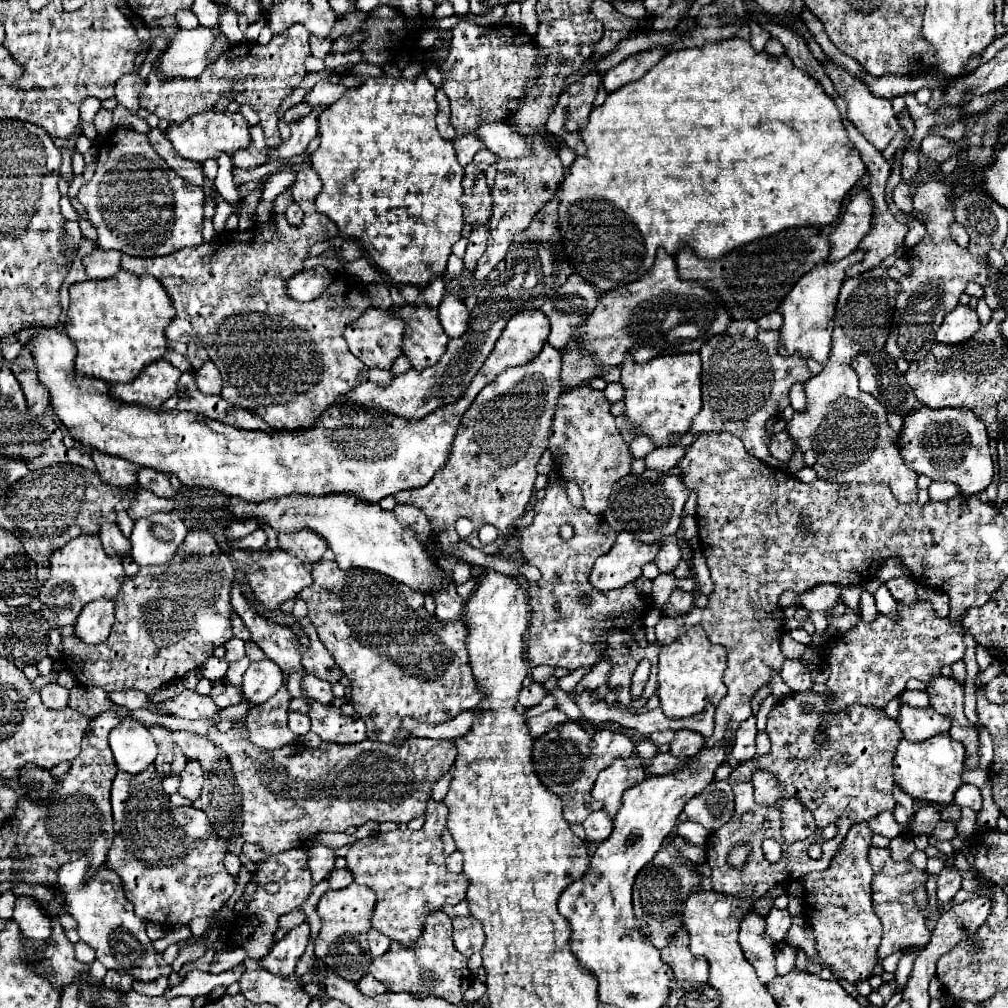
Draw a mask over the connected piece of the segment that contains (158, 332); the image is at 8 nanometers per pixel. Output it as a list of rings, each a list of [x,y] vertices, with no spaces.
[[[118,271],[100,281],[82,281],[70,287],[70,309],[66,335],[76,343],[76,373],[102,379],[106,383],[130,383],[146,363],[158,361],[166,353],[164,329],[176,311],[164,287],[152,275]]]

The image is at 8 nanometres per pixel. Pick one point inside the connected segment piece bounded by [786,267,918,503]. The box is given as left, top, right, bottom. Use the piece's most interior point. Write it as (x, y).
(843, 434)

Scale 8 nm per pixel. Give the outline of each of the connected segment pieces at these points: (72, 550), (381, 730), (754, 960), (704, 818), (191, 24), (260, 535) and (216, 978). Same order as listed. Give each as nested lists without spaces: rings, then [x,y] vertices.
[[[80,535],[66,543],[62,549],[54,551],[50,557],[50,579],[40,589],[40,603],[44,619],[60,629],[74,625],[82,607],[94,599],[114,599],[124,583],[124,569],[120,559],[110,559],[98,535]]]
[[[318,561],[312,569],[314,583],[298,597],[308,605],[308,619],[318,631],[320,641],[334,657],[336,665],[344,671],[352,685],[352,707],[366,723],[366,735],[372,741],[402,745],[410,739],[404,731],[402,719],[412,717],[422,723],[438,725],[454,719],[462,711],[474,709],[482,693],[474,681],[468,665],[468,651],[464,647],[466,625],[462,621],[438,621],[424,609],[424,593],[406,587],[386,575],[350,569],[342,571],[334,561]]]
[[[750,911],[740,927],[740,947],[746,959],[754,965],[758,979],[766,985],[776,977],[774,941],[766,935],[764,919]]]
[[[712,781],[700,795],[690,799],[684,807],[690,821],[700,823],[708,831],[718,831],[734,815],[734,795],[730,783]]]
[[[184,9],[184,11],[180,11],[180,15],[176,17],[176,25],[178,25],[180,29],[196,29],[196,27],[198,27],[198,19],[196,19],[196,15],[194,15],[190,9]]]
[[[262,529],[254,531],[248,535],[248,541],[230,541],[230,547],[240,547],[240,549],[262,549],[266,545],[266,533]]]
[[[234,967],[226,973],[220,975],[212,975],[212,973],[204,973],[198,969],[192,969],[186,973],[184,981],[180,985],[170,985],[164,991],[166,999],[174,999],[178,995],[190,995],[190,997],[198,997],[198,995],[208,995],[212,989],[220,987],[220,985],[230,985],[236,983],[240,975],[240,967]]]

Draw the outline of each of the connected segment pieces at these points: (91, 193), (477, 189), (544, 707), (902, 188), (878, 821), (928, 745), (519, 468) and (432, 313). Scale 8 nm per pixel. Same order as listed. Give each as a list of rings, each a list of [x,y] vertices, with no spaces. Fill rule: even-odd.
[[[118,127],[114,131],[120,131],[120,141],[118,137],[114,137],[114,145],[106,145],[100,149],[92,181],[84,185],[76,195],[84,205],[86,219],[98,229],[98,247],[116,249],[134,257],[162,257],[184,247],[198,247],[202,243],[206,201],[202,187],[178,177],[172,169],[168,169],[166,161],[152,151],[144,133],[124,127]]]
[[[472,163],[464,171],[466,171],[462,179],[464,195],[460,197],[460,205],[464,209],[466,223],[478,227],[484,225],[492,215],[492,195],[486,185],[486,177],[482,173],[476,173]]]
[[[546,695],[546,697],[542,699],[542,703],[540,703],[540,705],[536,705],[536,707],[532,707],[532,709],[528,709],[528,711],[526,711],[526,717],[540,715],[540,713],[544,713],[544,711],[550,711],[550,709],[556,709],[556,707],[558,707],[558,701],[556,701],[556,697],[554,697],[554,695]]]
[[[900,183],[900,185],[896,185],[896,189],[892,191],[892,199],[894,199],[894,203],[904,211],[904,213],[910,213],[910,215],[918,215],[918,213],[914,213],[914,209],[912,209],[912,193],[910,193],[910,187],[906,185],[906,183]]]
[[[886,811],[886,813],[880,813],[880,815],[876,815],[874,819],[870,819],[870,829],[874,831],[874,833],[880,833],[880,835],[884,835],[884,837],[898,837],[900,833],[902,833],[902,829],[900,829],[900,825],[896,823],[896,819],[894,819],[894,815],[890,813],[890,811]]]
[[[936,735],[934,739],[926,739],[922,743],[902,739],[894,755],[894,779],[914,799],[948,805],[962,785],[962,761],[964,745],[956,743],[948,735]]]
[[[546,343],[534,361],[498,375],[478,393],[470,409],[464,413],[448,461],[434,479],[426,487],[394,495],[400,505],[414,505],[428,515],[432,537],[444,549],[462,541],[456,533],[456,519],[468,517],[474,523],[474,531],[464,541],[470,547],[492,555],[504,545],[508,527],[526,511],[524,507],[532,497],[534,479],[538,475],[536,463],[548,447],[554,407],[562,393],[560,369],[560,353]],[[484,523],[498,529],[498,537],[490,545],[482,545],[478,539],[478,531]]]
[[[434,277],[424,287],[424,291],[418,295],[418,299],[414,303],[414,305],[420,305],[420,307],[414,307],[410,311],[410,303],[404,303],[404,305],[392,309],[392,315],[398,317],[398,319],[402,319],[406,323],[404,341],[402,341],[402,355],[406,355],[410,359],[412,369],[416,369],[416,371],[422,371],[422,369],[438,363],[438,359],[446,351],[448,337],[446,337],[446,333],[442,331],[442,327],[438,323],[438,305],[440,305],[442,297],[444,297],[444,279],[442,277]]]

